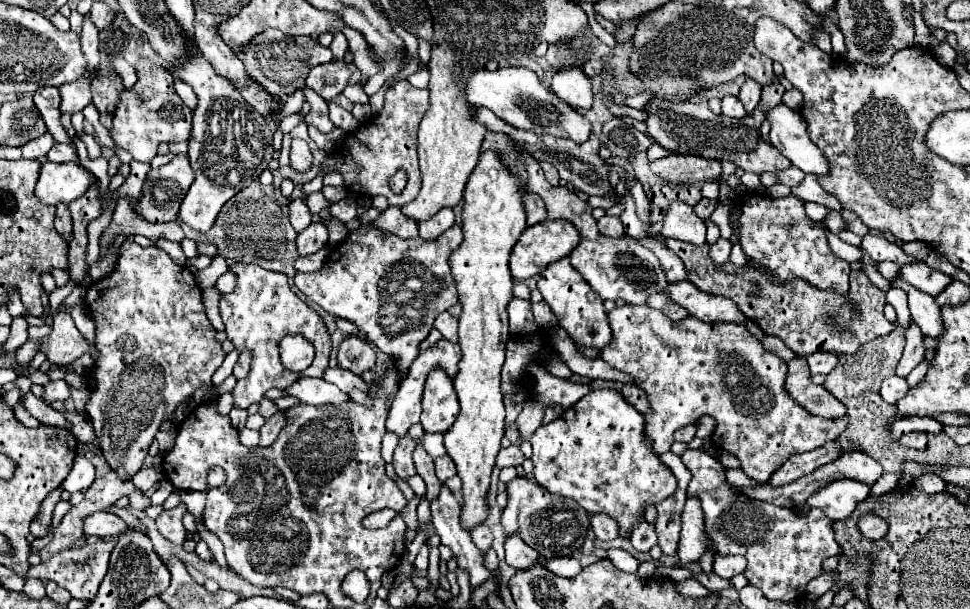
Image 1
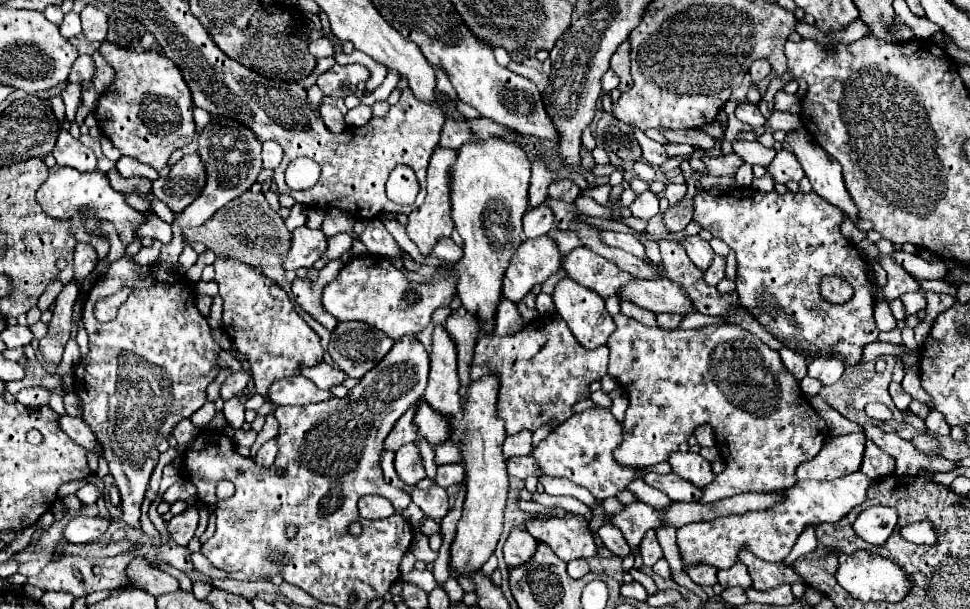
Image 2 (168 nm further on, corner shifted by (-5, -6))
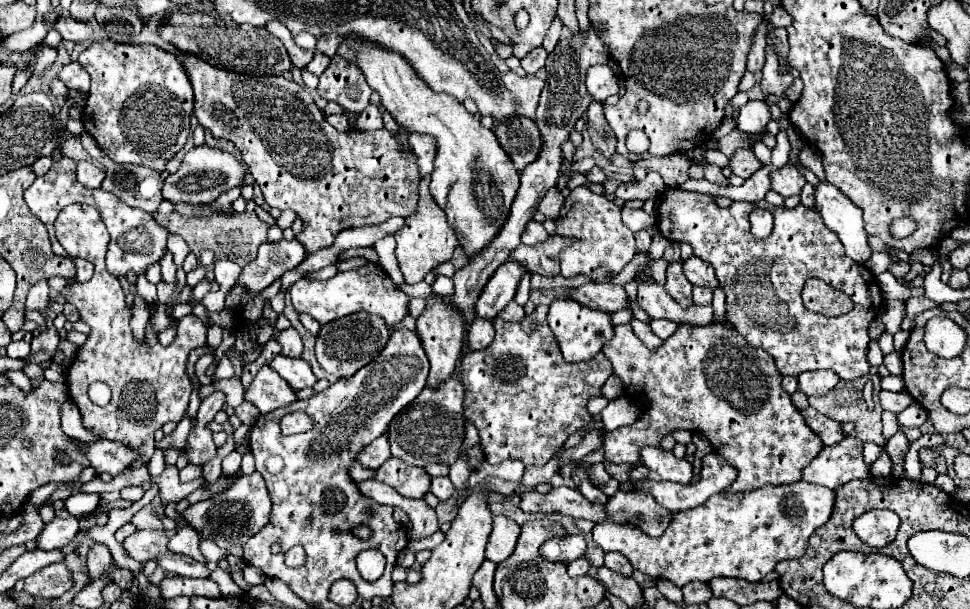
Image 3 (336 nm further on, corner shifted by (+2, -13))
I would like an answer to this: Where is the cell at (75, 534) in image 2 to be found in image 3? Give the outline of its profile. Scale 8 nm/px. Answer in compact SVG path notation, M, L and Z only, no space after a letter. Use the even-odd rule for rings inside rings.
M54 516L44 530L38 536L36 546L40 550L54 550L54 548L64 548L68 542L72 542L80 532L78 520L74 516L62 518L62 516Z

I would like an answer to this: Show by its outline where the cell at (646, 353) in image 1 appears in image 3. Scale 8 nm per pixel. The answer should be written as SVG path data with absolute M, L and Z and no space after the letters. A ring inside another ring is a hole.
M630 324L614 326L614 338L602 348L604 356L612 362L614 374L622 380L626 396L636 400L644 410L638 422L606 432L604 456L616 464L636 464L640 448L658 446L660 438L670 434L672 428L702 430L712 442L714 450L722 454L732 466L738 468L738 480L726 492L748 492L764 484L792 484L824 448L822 440L806 426L800 412L790 400L790 394L780 386L782 374L778 372L772 356L762 348L752 348L734 328L720 324L689 326L681 324L660 348L648 350L632 332Z

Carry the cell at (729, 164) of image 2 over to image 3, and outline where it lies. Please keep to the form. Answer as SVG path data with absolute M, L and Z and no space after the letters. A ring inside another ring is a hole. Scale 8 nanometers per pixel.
M740 148L740 150L736 150L736 154L734 154L734 158L730 160L730 170L734 172L734 174L738 174L738 176L742 176L742 178L750 178L756 170L760 170L764 164L754 156L754 152L752 150L744 150L744 148Z

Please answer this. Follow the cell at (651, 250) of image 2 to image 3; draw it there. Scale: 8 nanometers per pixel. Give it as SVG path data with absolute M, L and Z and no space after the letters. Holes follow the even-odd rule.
M661 258L654 261L650 266L653 278L661 285L664 285L666 282L667 265L667 262Z

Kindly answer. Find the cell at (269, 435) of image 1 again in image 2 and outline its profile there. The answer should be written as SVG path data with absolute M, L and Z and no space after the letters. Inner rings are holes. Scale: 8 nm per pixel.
M269 439L269 441L265 441L265 443L261 445L261 449L257 451L255 461L257 461L259 465L263 465L263 467L271 467L273 461L275 461L275 457L277 457L277 439Z

